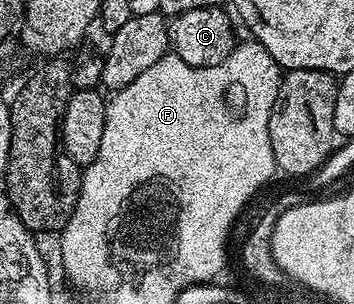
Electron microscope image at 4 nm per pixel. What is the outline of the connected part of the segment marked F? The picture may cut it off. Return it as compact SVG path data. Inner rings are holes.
M258 42L250 43L236 43L224 61L208 68L189 66L174 54L162 56L157 62L153 62L153 66L149 66L149 70L145 70L145 74L133 78L129 86L118 89L112 95L115 97L107 100L105 135L101 137L101 150L97 150L97 158L93 158L93 162L86 165L82 173L79 189L83 191L83 199L75 204L71 217L67 219L67 225L63 227L58 237L63 272L72 285L87 284L87 280L119 280L119 272L115 272L115 268L119 268L119 260L127 256L127 248L155 248L155 252L163 252L163 248L171 248L167 256L183 264L183 276L179 276L179 280L200 280L200 277L211 276L211 273L219 268L224 247L229 243L229 239L224 235L228 223L240 219L239 211L250 202L251 195L277 172L273 146L269 138L269 118L273 110L273 102L279 93L281 69L275 63L275 59Z

